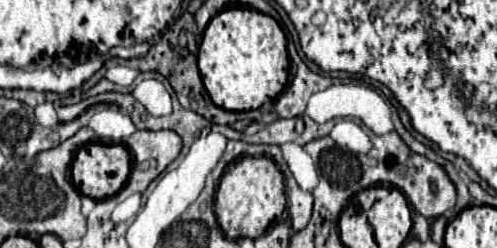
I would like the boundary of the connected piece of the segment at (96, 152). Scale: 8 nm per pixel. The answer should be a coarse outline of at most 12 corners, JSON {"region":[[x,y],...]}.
{"region":[[89,142],[71,178],[81,194],[117,194],[131,172],[123,144]]}

